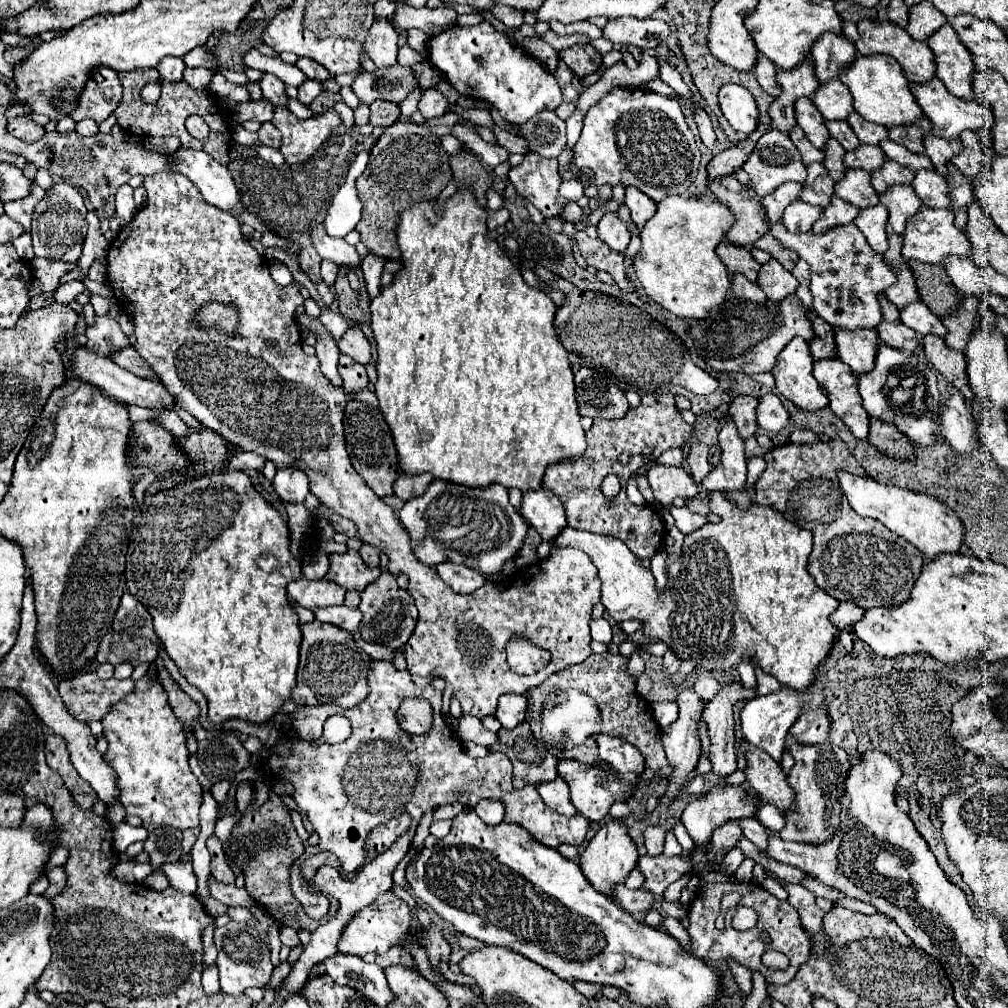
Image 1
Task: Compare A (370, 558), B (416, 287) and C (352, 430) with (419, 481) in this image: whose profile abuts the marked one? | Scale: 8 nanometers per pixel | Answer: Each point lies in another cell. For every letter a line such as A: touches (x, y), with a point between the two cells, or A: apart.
A: apart
B: touches (420, 473)
C: touches (394, 483)

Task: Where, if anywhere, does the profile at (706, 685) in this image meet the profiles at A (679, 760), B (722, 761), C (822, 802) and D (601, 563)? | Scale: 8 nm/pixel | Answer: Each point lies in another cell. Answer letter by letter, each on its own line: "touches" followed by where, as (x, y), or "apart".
A: touches (697, 693)
B: touches (715, 694)
C: apart
D: touches (710, 670)

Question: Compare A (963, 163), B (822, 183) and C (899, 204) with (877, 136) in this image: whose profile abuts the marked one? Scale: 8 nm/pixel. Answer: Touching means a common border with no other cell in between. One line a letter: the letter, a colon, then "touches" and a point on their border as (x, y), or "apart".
A: apart
B: apart
C: apart

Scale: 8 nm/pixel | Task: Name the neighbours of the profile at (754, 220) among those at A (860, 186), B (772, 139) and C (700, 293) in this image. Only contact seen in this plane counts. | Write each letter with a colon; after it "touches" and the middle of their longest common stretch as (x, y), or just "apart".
A: apart
B: touches (755, 192)
C: touches (730, 210)

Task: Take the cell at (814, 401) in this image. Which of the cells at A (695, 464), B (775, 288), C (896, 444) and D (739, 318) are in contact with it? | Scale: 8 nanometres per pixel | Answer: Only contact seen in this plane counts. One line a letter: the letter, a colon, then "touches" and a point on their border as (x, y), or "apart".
A: apart
B: apart
C: apart
D: touches (785, 346)

